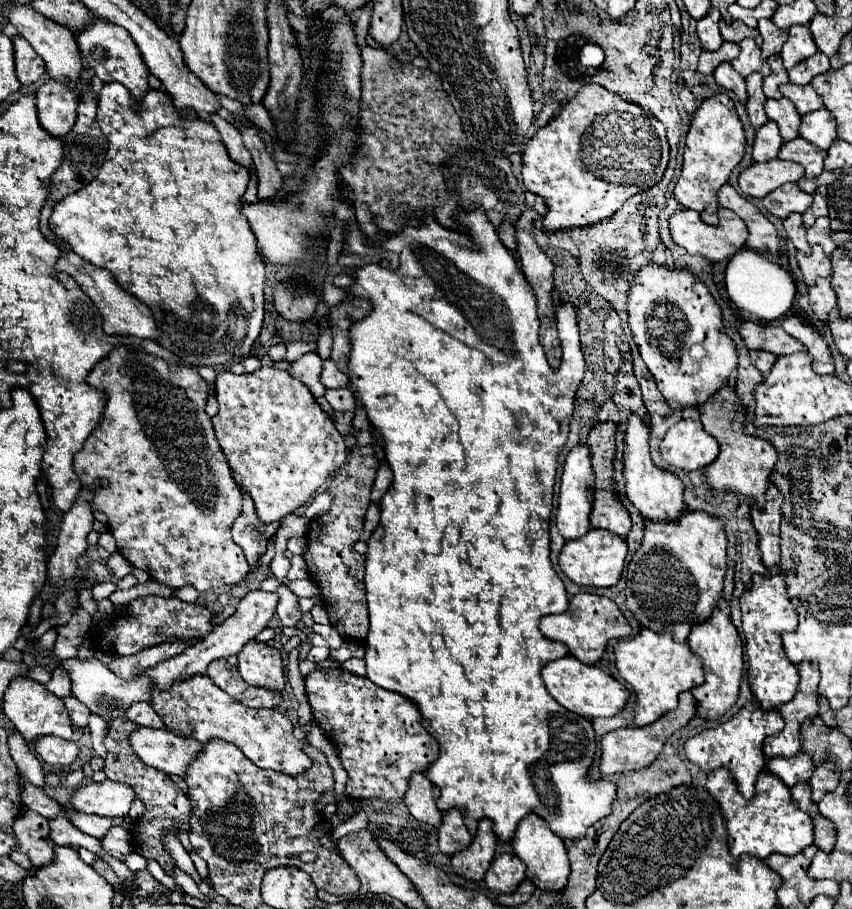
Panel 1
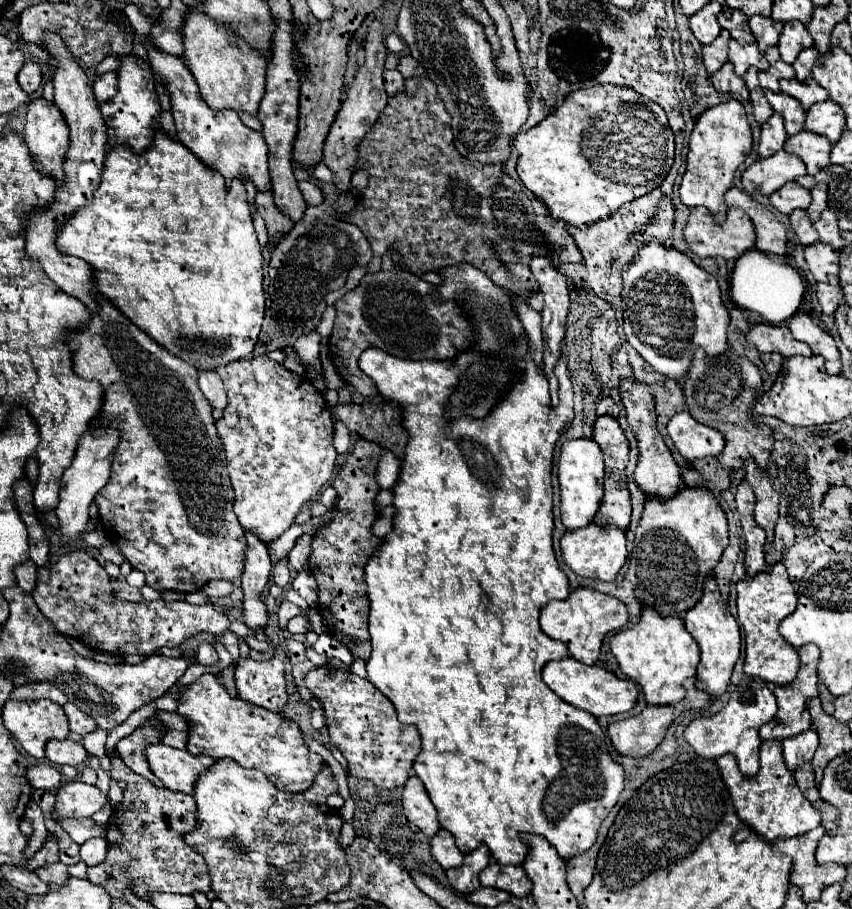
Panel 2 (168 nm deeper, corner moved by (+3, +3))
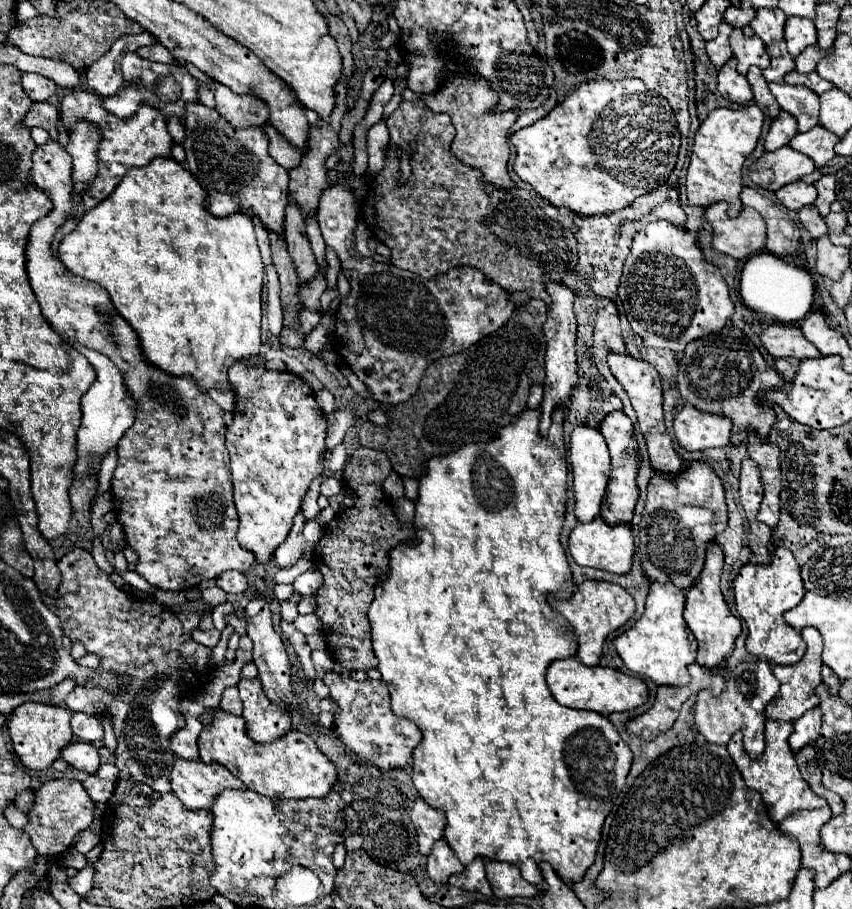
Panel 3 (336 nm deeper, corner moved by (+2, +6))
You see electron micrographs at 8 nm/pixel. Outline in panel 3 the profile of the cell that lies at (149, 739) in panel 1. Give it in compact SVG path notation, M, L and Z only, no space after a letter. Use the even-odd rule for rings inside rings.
M175 758L171 768L171 790L187 808L209 810L217 792L225 788L243 788L243 784L221 764Z

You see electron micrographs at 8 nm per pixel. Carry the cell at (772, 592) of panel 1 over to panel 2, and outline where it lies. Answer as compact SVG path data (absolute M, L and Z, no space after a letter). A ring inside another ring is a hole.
M774 563L774 567L766 573L758 573L750 579L738 581L736 589L738 589L738 623L746 633L744 671L772 685L790 683L796 677L800 659L798 651L778 633L778 625L784 617L794 613L798 605L798 595L786 573L786 567L782 563Z

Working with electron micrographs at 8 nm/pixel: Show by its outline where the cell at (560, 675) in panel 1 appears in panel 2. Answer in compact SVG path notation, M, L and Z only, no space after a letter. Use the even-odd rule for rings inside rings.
M566 657L562 661L550 661L544 669L542 669L542 679L544 683L564 701L568 701L570 705L584 709L588 713L592 713L594 717L600 715L618 715L618 713L626 713L630 711L636 701L638 701L638 687L636 683L628 681L628 679L618 679L614 673L596 667L596 665L582 665L580 661Z

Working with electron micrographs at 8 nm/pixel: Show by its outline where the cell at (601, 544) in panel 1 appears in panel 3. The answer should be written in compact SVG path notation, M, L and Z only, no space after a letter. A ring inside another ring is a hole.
M597 516L591 522L577 524L573 528L573 532L569 534L569 552L579 566L605 570L605 572L611 572L611 574L627 574L629 568L631 568L633 552L635 552L631 528L627 524L617 524L617 526L605 524L605 520L601 520Z

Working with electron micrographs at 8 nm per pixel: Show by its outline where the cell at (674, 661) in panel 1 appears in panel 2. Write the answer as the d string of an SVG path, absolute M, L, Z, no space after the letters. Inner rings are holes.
M652 607L642 609L642 617L630 629L624 629L610 637L610 649L622 669L622 673L638 683L644 691L648 705L670 705L686 697L682 683L696 675L700 659L698 643L686 631L680 615L660 615Z

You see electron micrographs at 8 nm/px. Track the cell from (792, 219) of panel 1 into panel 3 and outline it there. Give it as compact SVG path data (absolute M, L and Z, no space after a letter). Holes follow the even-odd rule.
M805 206L797 212L799 216L799 222L803 224L803 228L813 236L813 238L821 238L827 234L827 226L823 222L823 218L819 216L817 208L815 206Z

